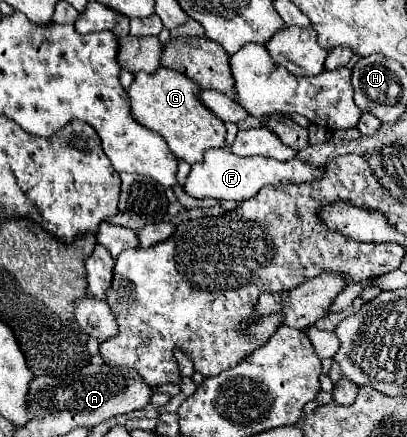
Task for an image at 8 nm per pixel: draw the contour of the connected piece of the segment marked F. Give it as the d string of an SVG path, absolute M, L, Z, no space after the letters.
M228 147L210 149L204 155L204 161L194 163L190 175L186 177L184 191L194 199L234 199L246 201L254 197L264 185L278 185L278 183L298 183L298 181L312 181L322 171L318 167L310 167L298 159L290 159L286 163L276 161L272 157L238 157Z

